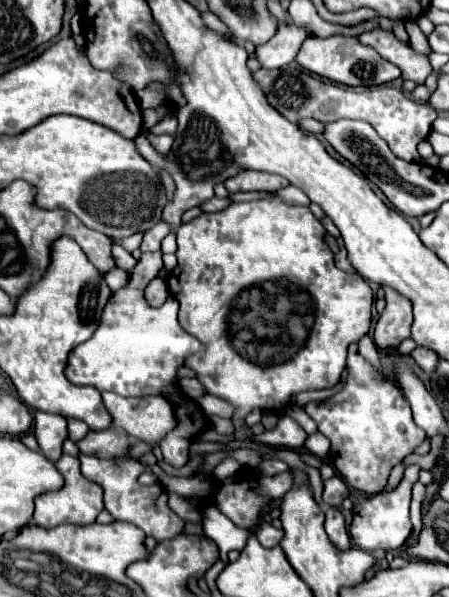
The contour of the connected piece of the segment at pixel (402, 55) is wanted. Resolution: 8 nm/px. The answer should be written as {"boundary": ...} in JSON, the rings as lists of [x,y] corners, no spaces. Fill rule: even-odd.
{"boundary":[[[381,30],[365,32],[359,36],[359,42],[375,48],[381,58],[395,64],[401,70],[403,80],[413,80],[417,84],[425,84],[427,76],[431,76],[431,72],[433,72],[429,58],[423,54],[417,54],[413,48],[409,48],[407,44],[397,40],[393,32],[381,32]]]}

